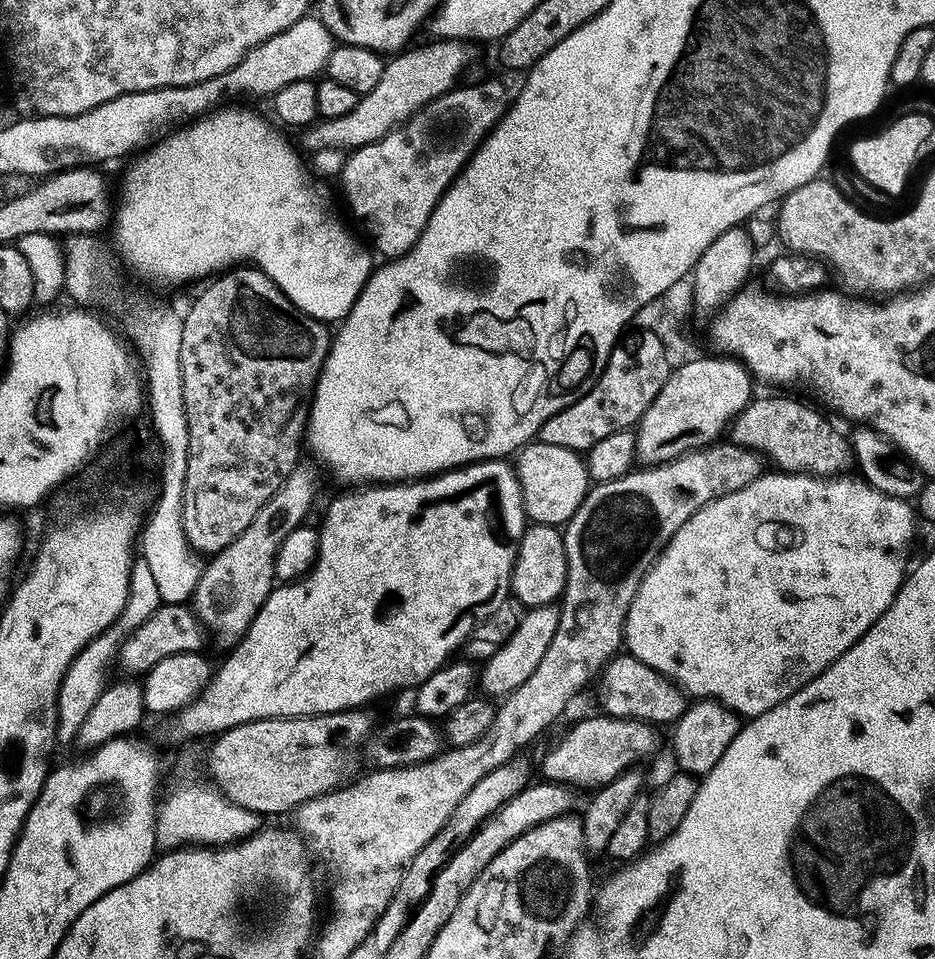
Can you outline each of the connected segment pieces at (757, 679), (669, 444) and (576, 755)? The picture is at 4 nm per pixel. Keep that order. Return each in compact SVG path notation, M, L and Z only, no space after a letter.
M772 470L761 474L742 490L734 490L734 494L726 494L702 506L702 510L694 513L672 535L672 541L664 547L664 551L638 586L624 619L623 643L627 651L646 666L673 680L689 697L716 700L741 718L766 714L766 710L778 706L786 698L793 696L803 684L810 683L818 674L826 671L843 652L854 646L854 642L858 642L858 638L862 638L862 634L866 634L866 630L870 630L870 626L874 626L874 622L878 622L880 615L900 593L900 586L906 575L904 551L916 528L917 517L909 501L882 494L863 478L853 476L841 474L825 478Z
M723 354L700 356L669 371L658 398L650 402L634 431L635 463L640 466L665 464L687 452L715 444L725 435L732 420L754 398L754 377L739 360Z
M599 714L588 716L568 728L560 741L549 750L540 768L547 779L565 785L581 784L587 790L595 790L609 784L614 778L629 771L639 760L648 760L660 748L660 736L655 727L645 720L623 720L617 716Z

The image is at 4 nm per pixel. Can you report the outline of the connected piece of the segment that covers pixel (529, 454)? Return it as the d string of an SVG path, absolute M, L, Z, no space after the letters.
M539 442L525 444L515 457L514 471L520 483L527 519L533 524L567 524L590 487L588 465L582 459L581 453L566 450L562 446Z

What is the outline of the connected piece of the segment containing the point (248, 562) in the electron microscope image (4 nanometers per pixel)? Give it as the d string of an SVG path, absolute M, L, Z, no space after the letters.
M293 467L285 476L279 490L266 502L254 522L234 538L222 551L215 553L212 560L203 565L196 579L190 607L201 625L224 647L231 650L244 636L253 617L273 590L275 556L280 541L295 528L301 527L312 508L316 496L316 476L308 468Z

